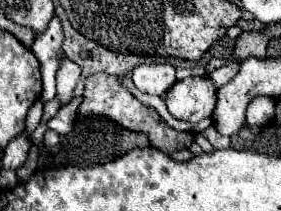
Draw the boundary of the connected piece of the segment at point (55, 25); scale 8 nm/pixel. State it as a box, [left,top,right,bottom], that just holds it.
[31,16,63,102]

